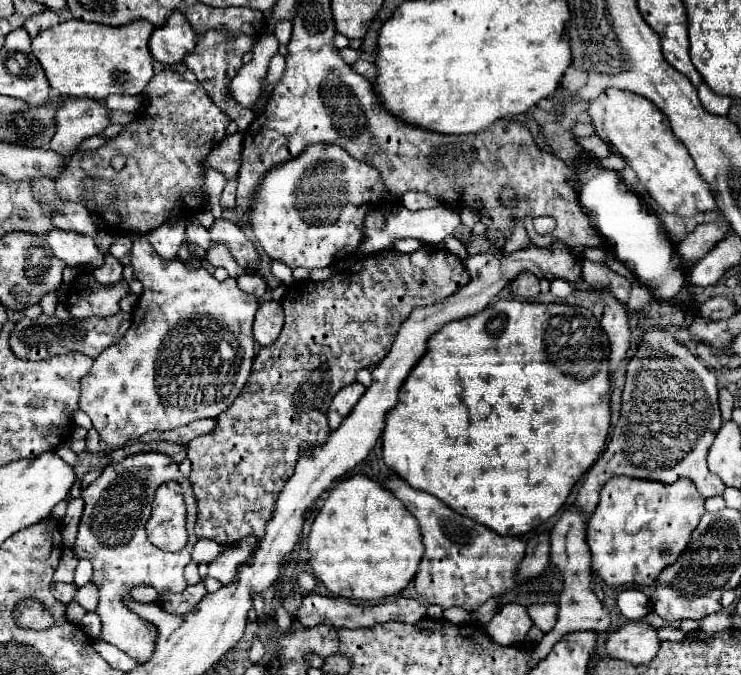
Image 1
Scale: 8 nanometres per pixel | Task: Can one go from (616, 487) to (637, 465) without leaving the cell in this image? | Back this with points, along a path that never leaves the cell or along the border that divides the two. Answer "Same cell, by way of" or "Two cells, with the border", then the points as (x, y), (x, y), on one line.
Two cells, with the border (587, 522), (598, 506), (602, 487), (612, 477), (625, 475), (638, 479), (661, 481), (667, 484), (675, 483), (681, 478), (688, 478), (690, 480)

